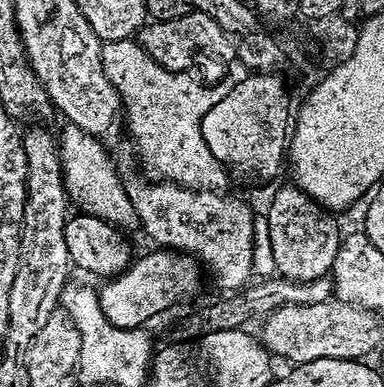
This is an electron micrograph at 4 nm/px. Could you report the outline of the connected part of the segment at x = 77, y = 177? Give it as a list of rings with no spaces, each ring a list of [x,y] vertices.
[[[64,125],[63,135],[58,135],[59,159],[63,165],[63,183],[67,186],[67,197],[75,202],[84,214],[104,218],[112,224],[136,221],[135,209],[127,195],[127,187],[115,175],[115,166],[107,159],[104,143],[98,138],[89,136],[81,128]]]

